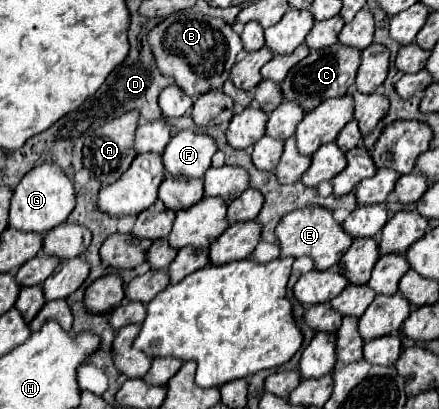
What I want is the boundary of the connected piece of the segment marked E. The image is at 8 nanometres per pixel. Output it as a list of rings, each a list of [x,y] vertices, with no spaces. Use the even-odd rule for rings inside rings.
[[[306,206],[302,210],[294,210],[294,212],[286,214],[276,228],[276,236],[280,240],[280,248],[282,248],[280,256],[282,258],[310,256],[316,264],[316,270],[334,268],[342,260],[342,254],[350,248],[350,244],[354,240],[352,236],[348,236],[348,232],[344,232],[342,224],[338,224],[332,218],[332,210],[322,208],[322,206]]]

